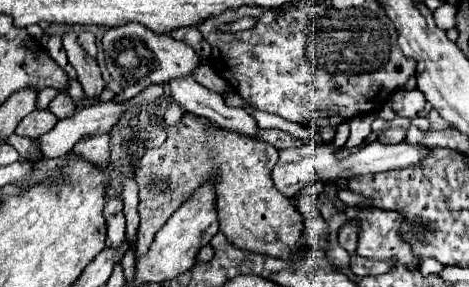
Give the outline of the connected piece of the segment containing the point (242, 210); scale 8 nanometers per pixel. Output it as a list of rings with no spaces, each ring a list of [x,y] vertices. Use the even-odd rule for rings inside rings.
[[[184,114],[182,122],[176,126],[166,126],[166,132],[168,140],[144,154],[142,170],[138,170],[134,176],[140,188],[140,228],[136,240],[138,256],[144,256],[148,252],[154,234],[186,200],[186,196],[212,174],[214,168],[218,170],[216,188],[220,232],[228,238],[230,244],[242,250],[286,260],[292,260],[296,254],[308,250],[304,240],[304,216],[272,184],[270,172],[278,160],[278,150],[272,144],[226,130],[206,132],[204,122],[192,114]],[[154,178],[168,178],[170,192],[150,192],[148,182]]]

